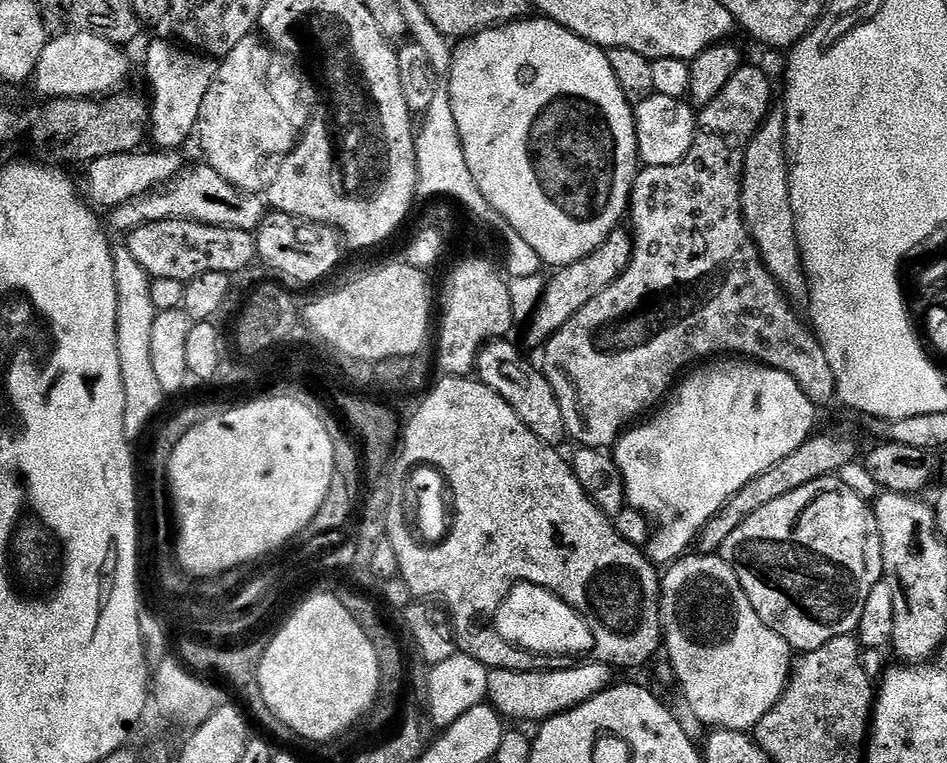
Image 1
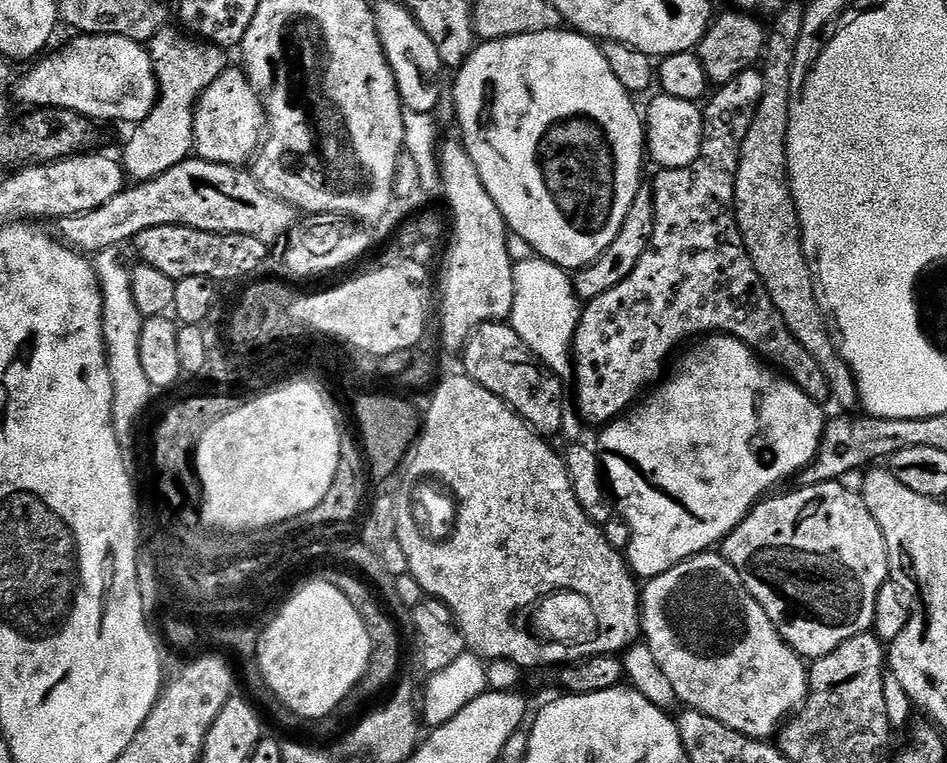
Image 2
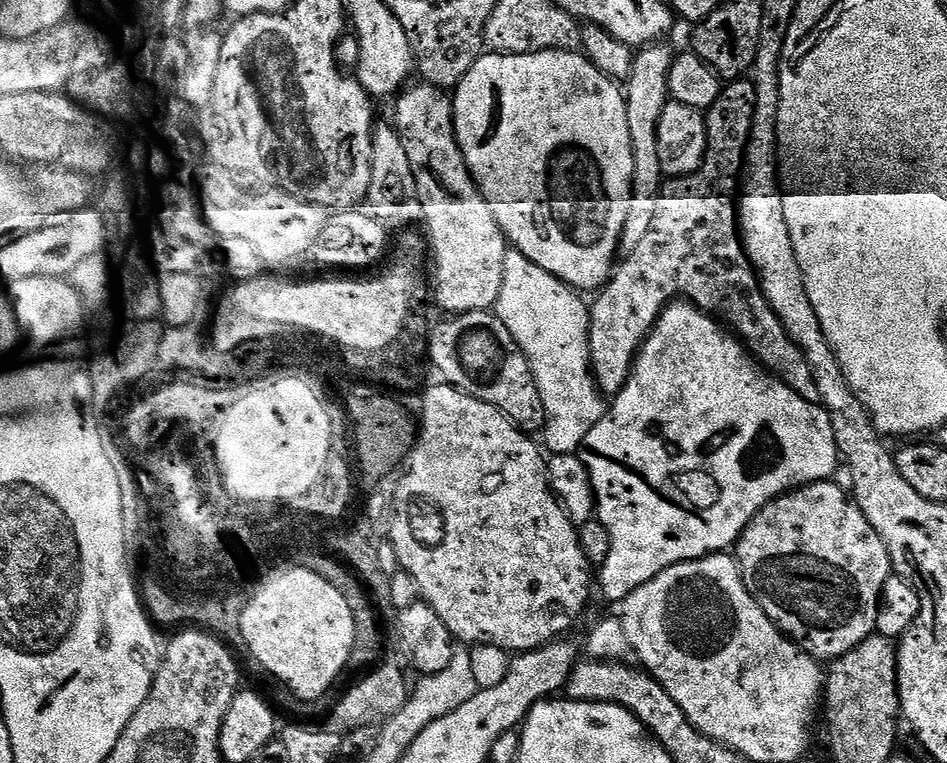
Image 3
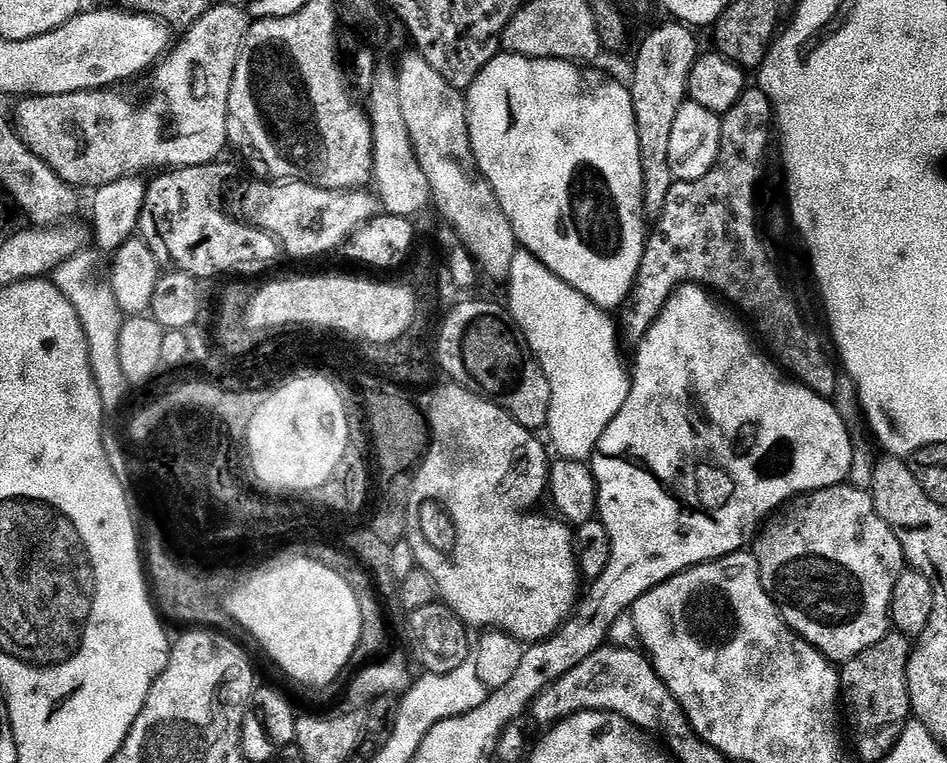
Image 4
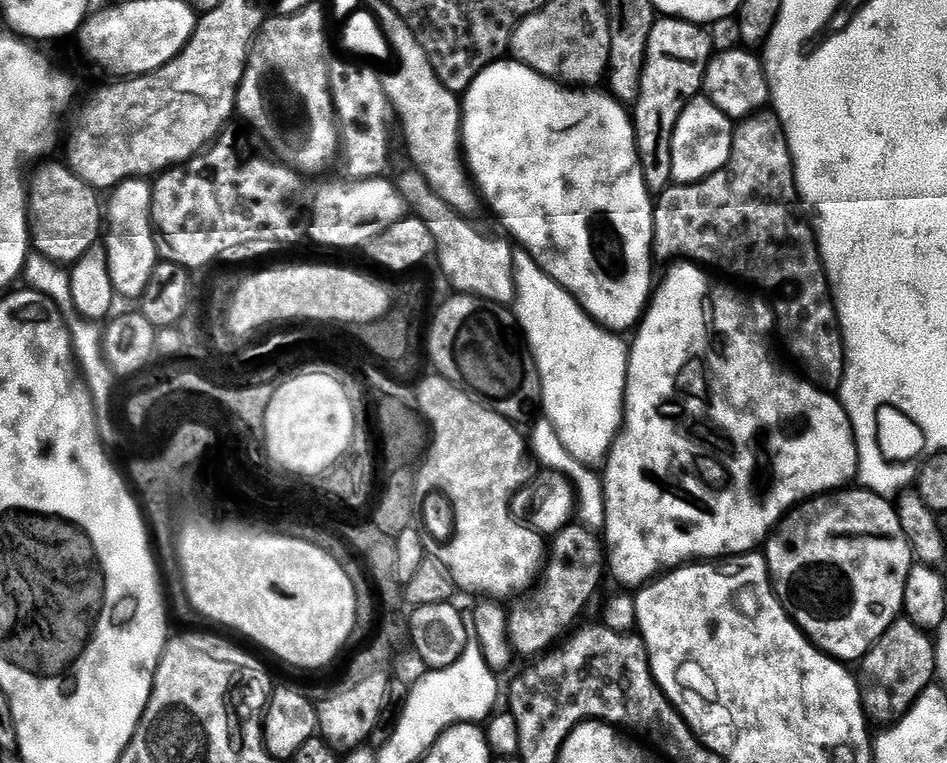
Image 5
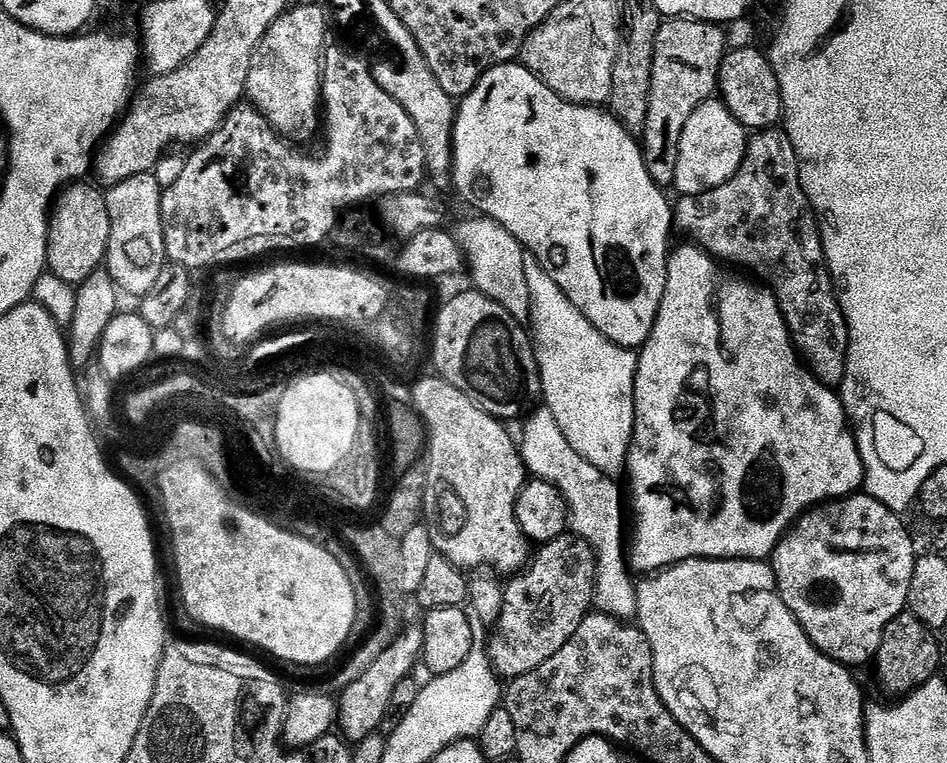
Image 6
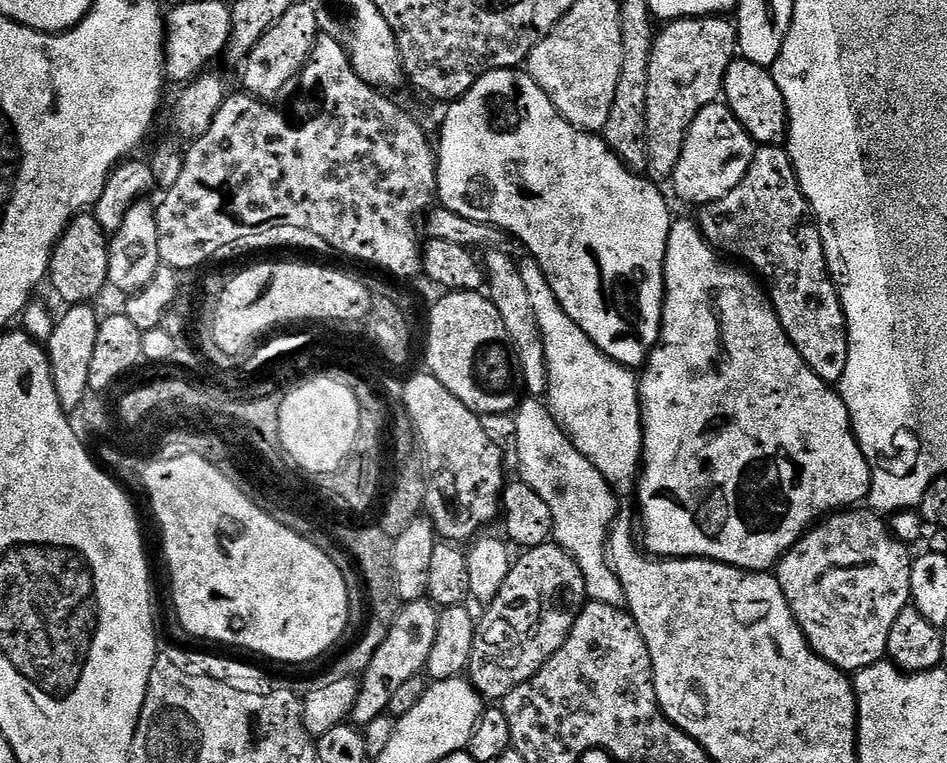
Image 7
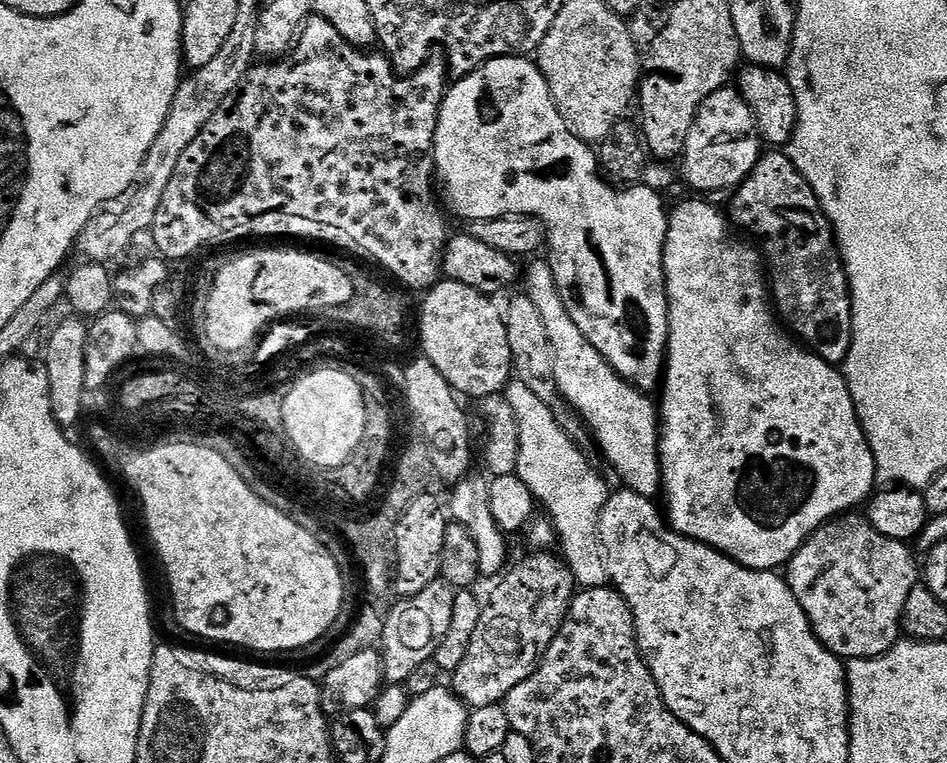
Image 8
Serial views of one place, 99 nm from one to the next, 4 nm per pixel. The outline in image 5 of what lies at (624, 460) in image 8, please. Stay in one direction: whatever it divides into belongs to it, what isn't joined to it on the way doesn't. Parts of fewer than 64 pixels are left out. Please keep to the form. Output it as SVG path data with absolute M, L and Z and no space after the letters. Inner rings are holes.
M516 250L512 258L514 320L540 375L543 417L552 423L575 463L589 468L599 465L623 427L629 345L597 324L561 284L538 267L530 253Z

